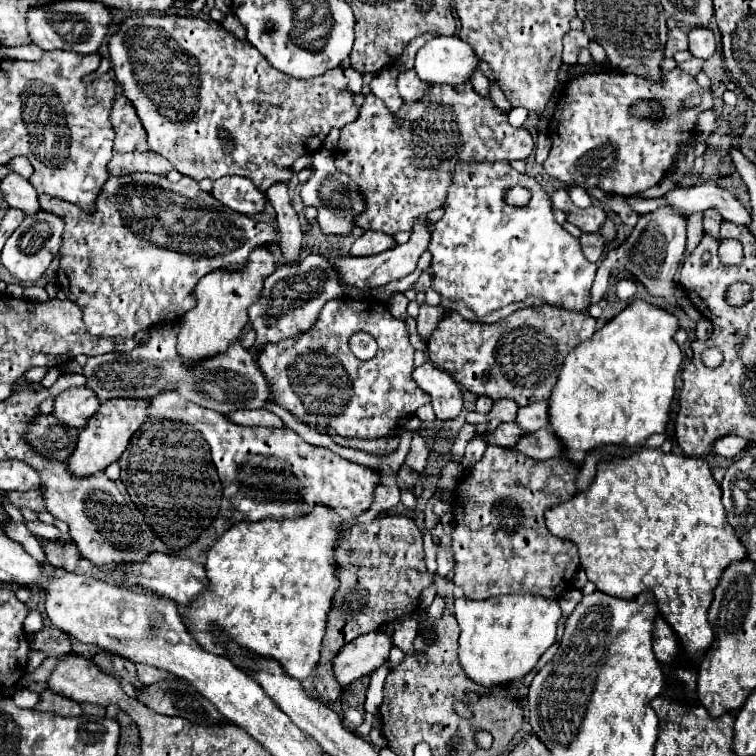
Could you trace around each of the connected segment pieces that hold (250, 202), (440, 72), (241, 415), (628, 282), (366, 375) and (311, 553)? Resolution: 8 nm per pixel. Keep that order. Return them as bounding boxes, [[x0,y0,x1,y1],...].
[[211,176,265,214],[413,36,479,84],[225,408,285,426],[617,278,637,300],[257,300,429,440],[183,506,343,678]]

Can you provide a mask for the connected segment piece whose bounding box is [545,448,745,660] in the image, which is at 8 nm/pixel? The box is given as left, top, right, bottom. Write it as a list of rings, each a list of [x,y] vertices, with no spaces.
[[[643,448],[619,460],[607,456],[597,464],[597,474],[589,488],[577,492],[569,502],[549,508],[545,518],[551,534],[569,538],[577,544],[581,566],[597,590],[619,598],[635,598],[643,590],[653,590],[661,616],[677,632],[683,644],[685,658],[701,658],[701,652],[713,642],[713,630],[707,622],[707,608],[713,600],[711,592],[727,564],[745,558],[745,546],[741,546],[741,540],[727,522],[721,488],[705,458],[665,454],[657,448]]]

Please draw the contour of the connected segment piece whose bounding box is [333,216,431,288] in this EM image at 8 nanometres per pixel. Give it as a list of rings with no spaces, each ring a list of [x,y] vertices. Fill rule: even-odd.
[[[417,218],[417,222],[413,222],[413,230],[411,230],[411,238],[405,244],[393,246],[389,250],[385,250],[385,254],[375,254],[373,258],[353,258],[353,256],[343,256],[343,258],[335,258],[333,266],[337,266],[337,272],[341,274],[341,278],[349,284],[349,286],[357,286],[357,288],[375,288],[375,286],[385,286],[391,280],[399,280],[407,274],[411,274],[417,266],[419,256],[427,250],[429,246],[429,222],[427,218]]]

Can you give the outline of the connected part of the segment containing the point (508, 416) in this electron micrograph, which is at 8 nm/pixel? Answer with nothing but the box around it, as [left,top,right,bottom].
[485,400,519,422]

